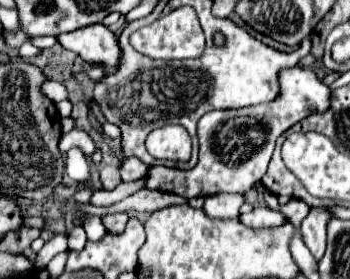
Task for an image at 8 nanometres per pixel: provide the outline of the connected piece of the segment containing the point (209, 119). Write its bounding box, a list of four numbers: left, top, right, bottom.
[147,66,331,198]

